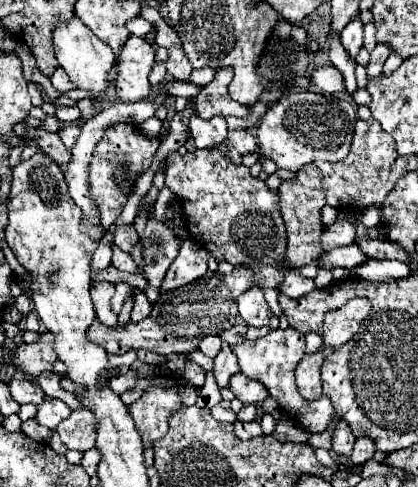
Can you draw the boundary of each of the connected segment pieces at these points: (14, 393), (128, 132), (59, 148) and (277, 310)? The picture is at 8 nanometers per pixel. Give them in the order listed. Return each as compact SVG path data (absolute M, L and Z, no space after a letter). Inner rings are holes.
M15 367L15 373L13 373L13 379L9 383L9 389L11 389L11 397L17 401L17 403L33 403L33 405L39 405L45 397L45 393L41 391L41 387L33 381L29 381L25 377L25 371L21 367Z
M117 123L111 125L103 139L97 143L95 151L93 151L93 161L89 163L89 193L91 193L91 201L97 207L99 215L101 215L101 225L103 227L111 227L115 223L115 219L121 215L125 203L127 203L127 191L121 189L121 185L117 183L115 171L123 169L123 175L127 181L137 181L153 163L155 159L155 151L159 147L159 139L149 139L145 137L137 125L129 125L129 123Z
M29 127L29 129L27 129L27 135L29 135L31 139L35 137L37 143L39 143L39 147L41 147L47 155L51 155L51 159L55 159L57 165L61 165L61 167L67 167L67 165L69 165L69 151L65 149L65 145L61 143L61 139L59 139L57 133L39 131L39 129L35 129L35 127Z
M263 289L265 291L265 299L273 311L273 315L281 315L281 307L279 307L279 289Z

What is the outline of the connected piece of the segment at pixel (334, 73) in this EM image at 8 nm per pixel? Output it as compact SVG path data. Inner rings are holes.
M327 65L327 67L321 67L321 69L313 71L311 83L315 87L319 87L321 91L325 91L325 93L341 93L345 89L343 75L333 65Z

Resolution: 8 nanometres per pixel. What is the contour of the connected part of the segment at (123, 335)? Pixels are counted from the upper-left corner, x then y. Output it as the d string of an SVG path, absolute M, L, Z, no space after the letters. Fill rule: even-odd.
M237 267L237 271L229 277L223 277L219 271L207 271L205 277L189 285L183 285L169 293L161 293L159 299L153 303L151 315L139 323L129 323L125 329L111 329L95 319L95 323L87 331L87 339L105 347L107 353L115 355L123 355L129 349L147 349L161 355L191 353L197 349L201 337L219 335L221 329L233 327L233 301L237 299L237 295L257 285L255 281L251 281L253 271L259 271L263 277L259 287L277 287L277 283L281 283L281 271L277 271L275 267Z

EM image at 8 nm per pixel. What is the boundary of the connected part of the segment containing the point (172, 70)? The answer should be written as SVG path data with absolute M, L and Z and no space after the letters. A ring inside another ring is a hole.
M171 45L167 51L169 51L169 57L165 61L167 75L171 75L175 81L189 79L191 73L193 73L193 65L191 65L189 57L185 55L183 47L181 45Z

